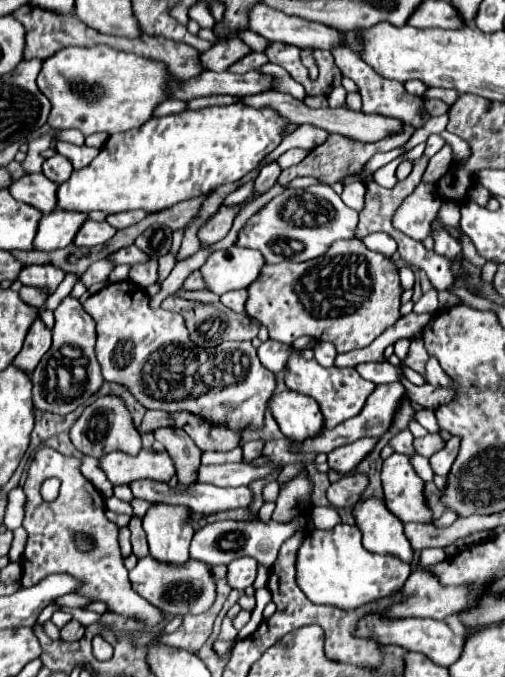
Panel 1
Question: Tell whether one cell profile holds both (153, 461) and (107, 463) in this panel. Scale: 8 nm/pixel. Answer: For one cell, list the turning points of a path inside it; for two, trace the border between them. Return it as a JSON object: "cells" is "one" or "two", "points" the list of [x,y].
{"cells":"one","points":[[122,468]]}

